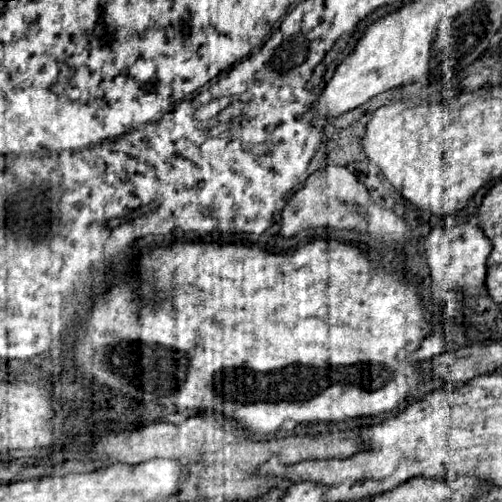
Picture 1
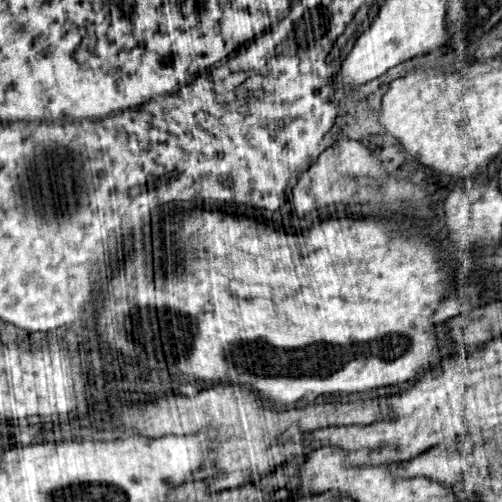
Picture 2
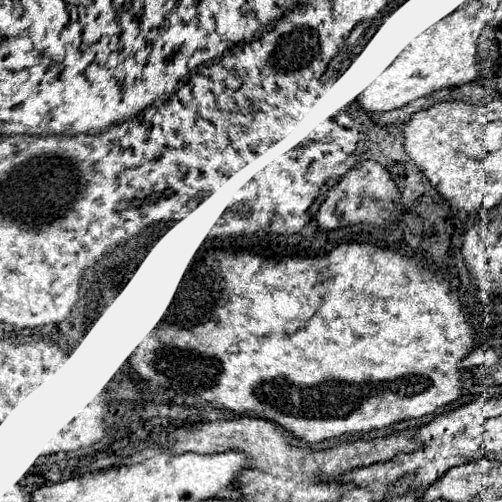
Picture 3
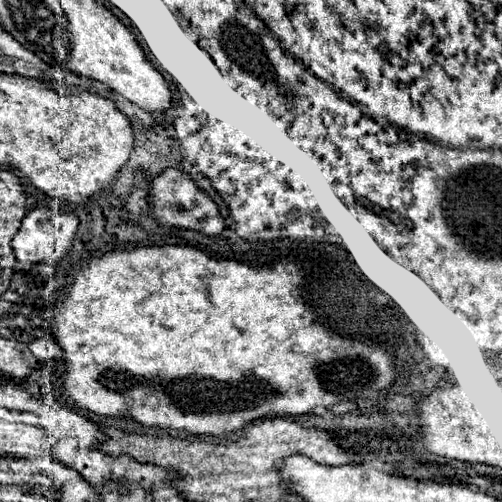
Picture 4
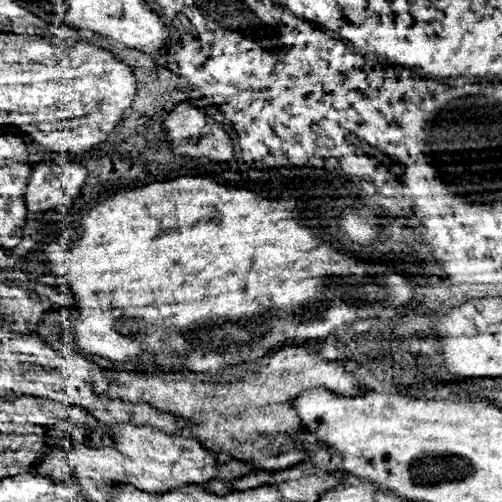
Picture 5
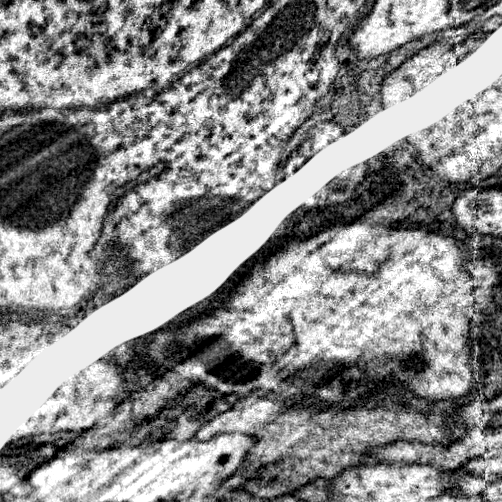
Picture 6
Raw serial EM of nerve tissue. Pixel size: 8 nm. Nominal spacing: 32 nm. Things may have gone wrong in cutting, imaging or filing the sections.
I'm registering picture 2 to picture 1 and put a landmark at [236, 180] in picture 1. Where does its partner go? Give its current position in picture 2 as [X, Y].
[252, 154]

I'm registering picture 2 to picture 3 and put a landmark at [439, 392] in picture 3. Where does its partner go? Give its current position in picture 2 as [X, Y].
[420, 354]

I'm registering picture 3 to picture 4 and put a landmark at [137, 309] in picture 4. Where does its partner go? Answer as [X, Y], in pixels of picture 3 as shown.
[395, 320]

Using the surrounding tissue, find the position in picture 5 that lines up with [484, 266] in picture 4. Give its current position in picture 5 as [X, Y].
[478, 206]

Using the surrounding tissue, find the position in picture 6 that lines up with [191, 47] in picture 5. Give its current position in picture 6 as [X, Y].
[321, 63]

